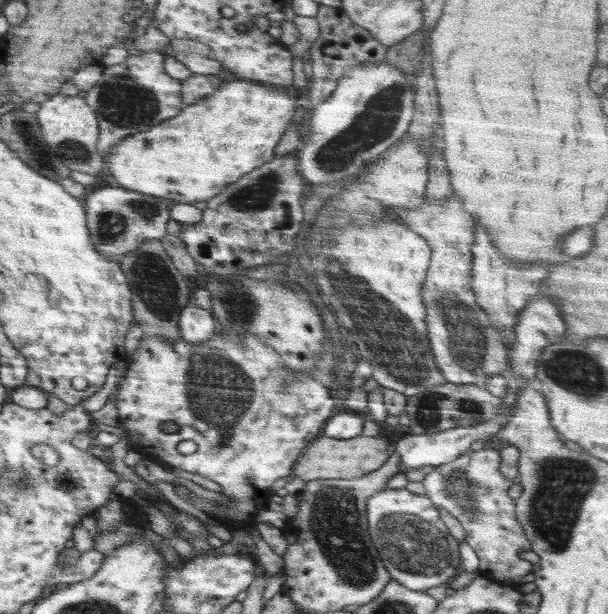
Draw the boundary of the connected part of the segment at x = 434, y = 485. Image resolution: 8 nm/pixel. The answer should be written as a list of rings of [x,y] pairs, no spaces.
[[[484,448],[480,451],[474,451],[466,449],[452,462],[435,466],[434,470],[425,476],[422,484],[425,488],[425,494],[432,500],[432,504],[437,508],[445,508],[445,511],[450,512],[462,525],[468,546],[474,550],[480,559],[476,570],[478,575],[489,581],[504,584],[506,580],[517,582],[517,579],[532,573],[533,569],[531,562],[519,557],[520,552],[531,549],[531,542],[526,538],[519,520],[516,520],[515,500],[508,496],[508,489],[513,482],[512,479],[506,478],[500,473],[500,462],[498,450]]]

